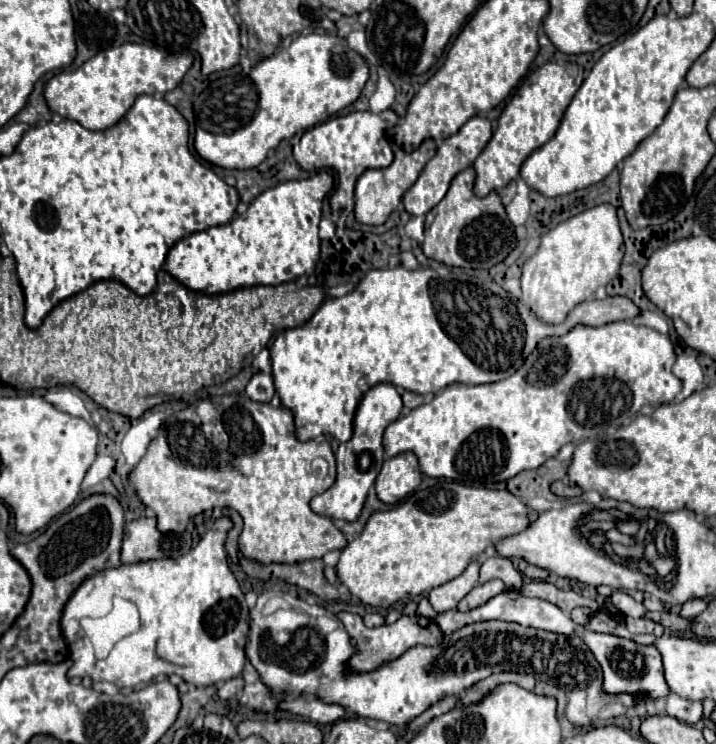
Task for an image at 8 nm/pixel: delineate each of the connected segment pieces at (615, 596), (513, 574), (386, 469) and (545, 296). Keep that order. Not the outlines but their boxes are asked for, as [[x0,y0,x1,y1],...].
[[610,590,646,618],[478,556,522,590],[376,452,422,504],[522,204,624,324]]

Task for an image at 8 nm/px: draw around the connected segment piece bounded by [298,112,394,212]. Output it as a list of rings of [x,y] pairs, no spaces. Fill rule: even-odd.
[[[350,112],[306,130],[298,142],[302,168],[332,168],[338,174],[338,188],[330,196],[334,212],[354,206],[354,184],[368,168],[386,168],[392,164],[392,144],[388,138],[388,122],[380,114]]]

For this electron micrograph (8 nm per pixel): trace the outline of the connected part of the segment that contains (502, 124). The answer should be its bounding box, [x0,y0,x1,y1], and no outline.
[474,62,584,198]

